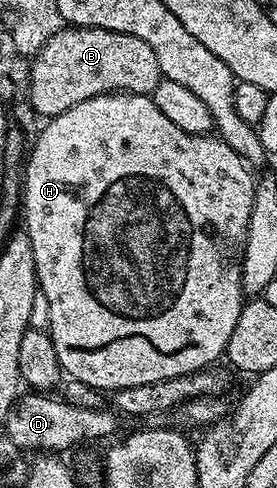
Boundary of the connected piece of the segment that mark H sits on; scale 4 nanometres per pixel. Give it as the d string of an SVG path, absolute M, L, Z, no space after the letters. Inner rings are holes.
M108 92L105 96L86 98L86 102L70 106L70 110L51 117L45 124L48 125L41 130L36 145L33 148L31 145L30 155L22 168L22 224L34 250L38 291L46 296L50 306L47 333L52 337L61 369L90 387L115 390L191 376L215 365L212 363L227 353L230 334L234 334L234 322L238 322L238 314L246 303L240 281L240 263L257 186L257 181L248 173L249 165L215 134L191 136L186 130L178 130L178 126L154 106L151 95Z

